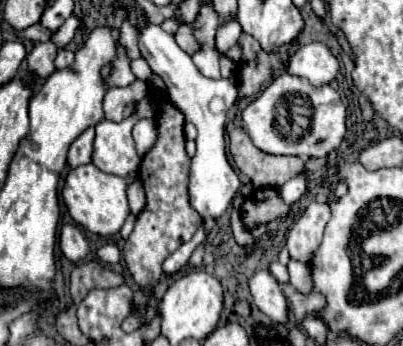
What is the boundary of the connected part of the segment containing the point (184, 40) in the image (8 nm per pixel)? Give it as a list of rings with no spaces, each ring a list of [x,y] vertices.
[[[182,24],[182,26],[178,28],[178,32],[174,34],[174,38],[176,38],[178,46],[180,46],[186,54],[190,54],[190,56],[194,56],[194,54],[200,50],[198,40],[194,38],[194,28],[192,28],[192,24]]]

